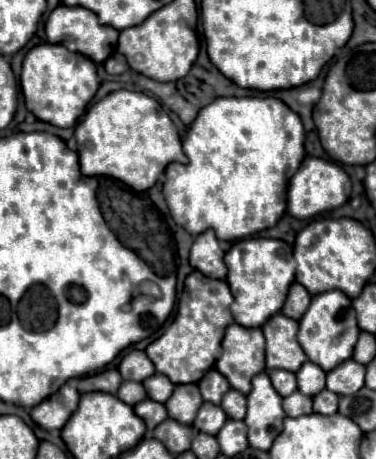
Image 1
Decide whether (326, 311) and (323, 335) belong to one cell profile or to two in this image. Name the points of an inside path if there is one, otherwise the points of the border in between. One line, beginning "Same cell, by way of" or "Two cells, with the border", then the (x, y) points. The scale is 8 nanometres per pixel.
Same cell, by way of (325, 323)

